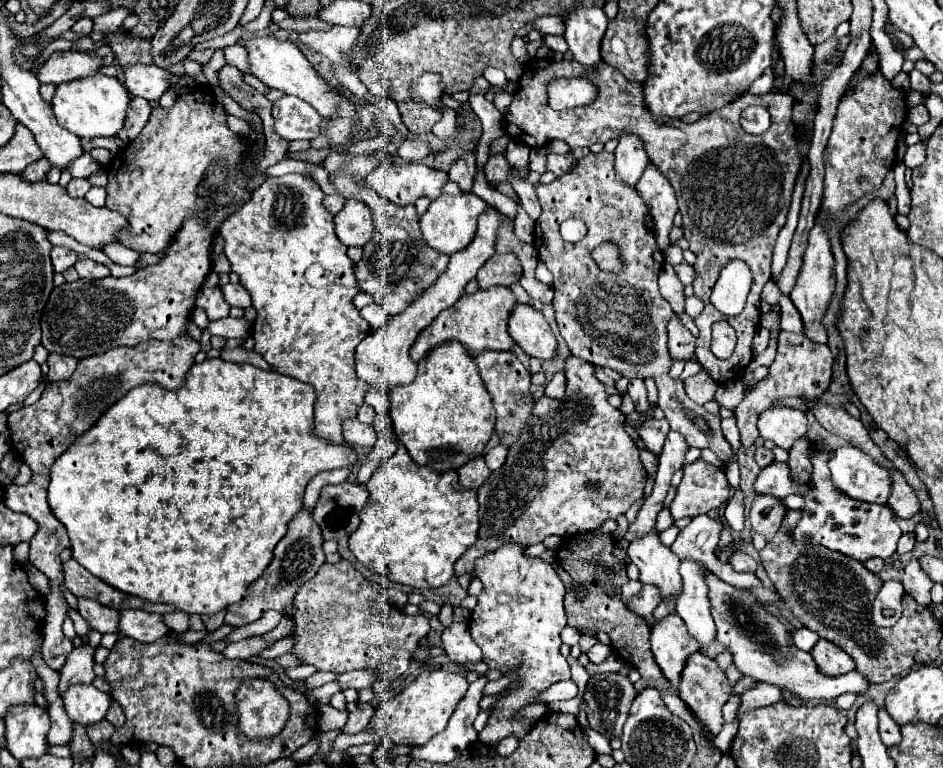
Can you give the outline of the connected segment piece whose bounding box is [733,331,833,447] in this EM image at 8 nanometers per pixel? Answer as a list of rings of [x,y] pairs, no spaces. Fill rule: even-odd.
[[[781,331],[779,333],[777,357],[775,357],[773,365],[769,367],[769,375],[765,379],[761,379],[751,391],[747,391],[745,399],[733,411],[735,417],[737,417],[739,433],[741,433],[741,445],[749,447],[749,445],[755,443],[755,439],[759,437],[757,419],[763,411],[773,407],[775,401],[787,399],[787,397],[819,399],[831,383],[831,373],[833,373],[833,355],[831,355],[827,345],[817,345],[803,335]]]

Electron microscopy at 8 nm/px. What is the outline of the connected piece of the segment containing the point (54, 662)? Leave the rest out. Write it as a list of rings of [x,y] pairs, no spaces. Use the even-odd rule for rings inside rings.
[[[183,331],[183,335],[177,335],[171,341],[147,339],[133,347],[109,349],[101,355],[81,359],[75,373],[71,375],[71,379],[55,381],[55,383],[51,381],[45,387],[45,391],[37,403],[29,405],[29,407],[21,407],[7,417],[9,429],[13,429],[11,447],[25,463],[29,461],[33,477],[23,487],[9,485],[5,489],[5,503],[13,511],[29,515],[39,525],[39,531],[35,533],[35,537],[29,543],[31,545],[29,561],[31,561],[31,565],[35,565],[41,573],[45,573],[51,579],[51,593],[47,595],[47,617],[45,617],[45,629],[43,629],[41,655],[43,655],[43,661],[55,671],[59,671],[65,665],[65,659],[71,653],[73,643],[61,631],[63,619],[67,615],[67,607],[65,607],[65,599],[59,589],[59,583],[63,581],[59,555],[65,547],[69,547],[69,535],[63,527],[63,523],[59,523],[51,515],[51,509],[47,503],[47,485],[49,485],[51,465],[55,463],[55,459],[59,455],[63,455],[77,441],[77,437],[81,437],[83,433],[87,433],[93,427],[93,423],[103,415],[103,411],[107,411],[113,403],[117,403],[127,391],[131,391],[143,383],[155,383],[155,381],[165,389],[183,387],[185,375],[187,375],[189,367],[193,365],[193,359],[199,353],[199,349],[201,349],[199,341],[195,341],[185,331]]]

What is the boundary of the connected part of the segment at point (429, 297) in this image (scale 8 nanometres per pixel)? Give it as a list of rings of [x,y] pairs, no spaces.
[[[489,209],[487,213],[483,213],[479,217],[479,229],[477,229],[477,235],[473,239],[471,245],[467,245],[465,249],[461,249],[459,253],[451,255],[451,261],[447,265],[447,271],[439,275],[439,279],[419,297],[415,299],[415,303],[411,303],[411,307],[407,311],[403,311],[401,315],[395,315],[387,329],[383,329],[381,333],[371,333],[367,335],[367,339],[361,343],[363,345],[363,351],[367,351],[369,359],[375,361],[375,365],[379,367],[385,383],[387,383],[387,393],[391,393],[395,387],[401,387],[401,385],[407,385],[415,379],[417,375],[417,365],[411,361],[409,357],[409,347],[415,343],[417,335],[447,307],[451,307],[461,295],[463,295],[463,289],[467,285],[467,281],[471,281],[479,267],[495,253],[495,241],[497,241],[497,229],[499,229],[499,223],[501,223],[501,213],[497,209]]]

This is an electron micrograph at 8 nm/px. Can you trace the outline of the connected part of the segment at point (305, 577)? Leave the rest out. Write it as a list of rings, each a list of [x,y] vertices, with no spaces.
[[[303,507],[291,521],[289,531],[283,537],[283,541],[279,541],[279,545],[275,547],[275,557],[269,563],[267,571],[263,571],[263,575],[255,583],[251,583],[251,587],[247,587],[247,593],[243,595],[243,599],[239,603],[233,603],[231,607],[227,607],[225,623],[241,627],[241,625],[257,621],[265,611],[271,611],[271,609],[285,615],[287,609],[291,609],[291,603],[295,601],[299,587],[303,583],[307,583],[319,571],[319,567],[325,563],[321,545],[323,545],[323,537],[321,537],[319,525],[313,521],[311,511],[307,511]]]

